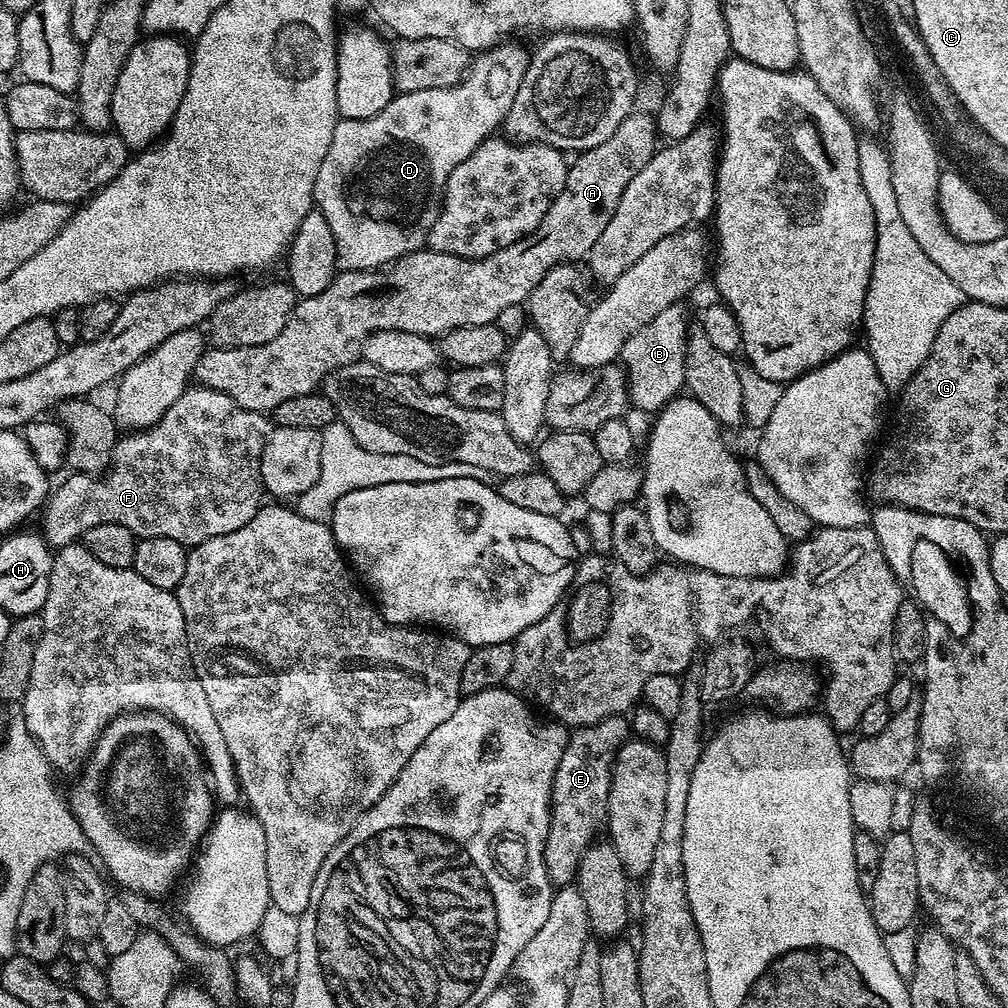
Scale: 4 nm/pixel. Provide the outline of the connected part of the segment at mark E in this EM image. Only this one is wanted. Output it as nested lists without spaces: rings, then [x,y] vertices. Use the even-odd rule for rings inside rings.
[[[623,715],[611,716],[597,724],[575,729],[569,735],[568,745],[562,754],[562,762],[558,762],[558,770],[554,774],[550,830],[544,847],[544,861],[553,885],[568,886],[575,881],[578,866],[582,862],[582,854],[599,837],[596,835],[605,831],[608,822],[608,799],[612,789],[612,765],[616,762],[616,755],[620,753],[620,747],[629,738],[630,724]]]

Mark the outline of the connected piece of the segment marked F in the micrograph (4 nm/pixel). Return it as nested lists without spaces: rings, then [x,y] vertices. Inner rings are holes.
[[[189,386],[180,395],[178,402],[174,402],[174,406],[170,406],[170,410],[166,410],[166,414],[162,416],[158,423],[151,424],[149,428],[129,431],[119,437],[111,467],[103,475],[88,476],[86,473],[66,475],[68,477],[65,478],[64,485],[57,492],[55,489],[43,505],[44,528],[42,527],[42,535],[48,541],[49,548],[59,550],[67,544],[77,543],[84,537],[86,530],[103,524],[126,526],[126,530],[133,532],[137,538],[174,538],[174,542],[185,546],[195,546],[206,542],[210,538],[218,538],[222,534],[234,534],[234,530],[242,530],[242,526],[246,526],[246,522],[250,522],[250,518],[254,518],[254,514],[262,506],[262,499],[260,500],[260,496],[262,497],[260,459],[262,458],[262,450],[266,450],[266,442],[270,438],[273,427],[273,421],[263,412],[246,410],[242,406],[238,406],[238,402],[234,402],[234,398],[230,398],[213,388]]]

